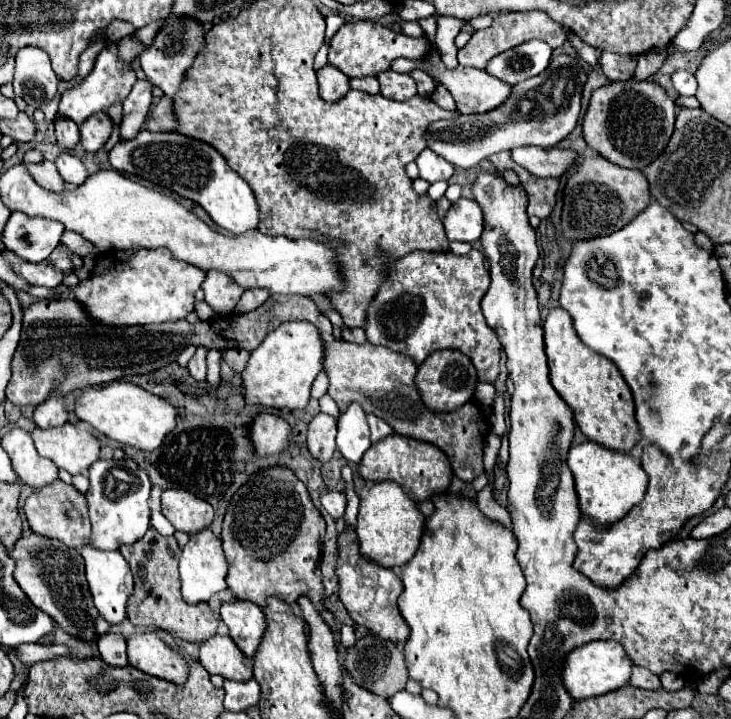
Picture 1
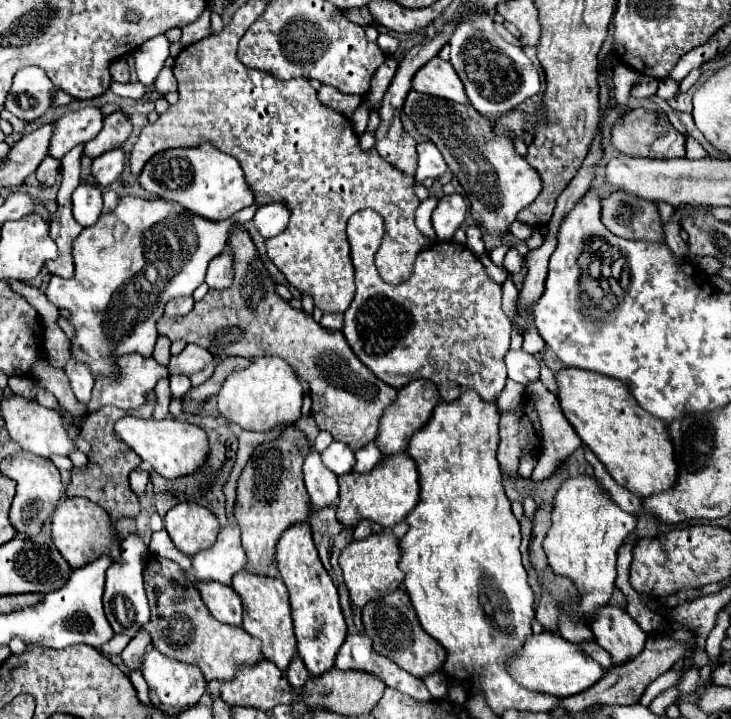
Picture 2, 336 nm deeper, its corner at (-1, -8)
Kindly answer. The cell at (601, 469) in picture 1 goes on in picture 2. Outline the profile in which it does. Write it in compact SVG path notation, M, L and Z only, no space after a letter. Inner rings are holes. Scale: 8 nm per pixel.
M577 474L569 476L561 484L555 496L551 520L553 526L545 536L545 554L549 566L555 574L567 576L575 582L581 594L579 612L591 620L595 610L605 606L613 594L617 578L617 550L627 534L635 528L637 518L629 512L623 512L595 476Z

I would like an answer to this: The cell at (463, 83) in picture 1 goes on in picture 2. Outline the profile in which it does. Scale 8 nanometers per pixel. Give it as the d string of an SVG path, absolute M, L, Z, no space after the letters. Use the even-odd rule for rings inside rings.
M441 58L429 60L413 76L413 90L459 104L469 104L469 98L465 98L465 88L461 86L461 80L457 78L453 66Z

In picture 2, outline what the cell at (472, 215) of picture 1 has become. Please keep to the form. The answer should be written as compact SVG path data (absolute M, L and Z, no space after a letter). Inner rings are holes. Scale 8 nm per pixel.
M451 194L443 196L433 210L433 230L437 234L437 240L451 240L453 234L459 230L459 226L465 220L465 212L468 210L467 200L460 194Z

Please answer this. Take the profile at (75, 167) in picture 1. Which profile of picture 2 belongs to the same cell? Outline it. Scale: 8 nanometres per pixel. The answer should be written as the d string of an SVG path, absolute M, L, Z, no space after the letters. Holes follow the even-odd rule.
M79 184L73 192L73 216L81 226L93 226L101 214L101 190L93 184Z

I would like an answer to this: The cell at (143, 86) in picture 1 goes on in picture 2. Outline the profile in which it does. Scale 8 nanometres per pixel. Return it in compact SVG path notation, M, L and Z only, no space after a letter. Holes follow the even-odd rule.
M123 148L109 150L93 160L93 176L101 186L113 184L125 168L125 152Z

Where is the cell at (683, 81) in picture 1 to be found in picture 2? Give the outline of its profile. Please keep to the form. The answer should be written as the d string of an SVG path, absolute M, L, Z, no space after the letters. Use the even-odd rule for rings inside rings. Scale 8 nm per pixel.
M665 78L665 80L661 80L661 82L659 82L657 96L661 96L661 98L669 100L669 98L673 98L673 96L677 94L677 90L679 90L679 82L675 82L675 80L671 80L671 78Z

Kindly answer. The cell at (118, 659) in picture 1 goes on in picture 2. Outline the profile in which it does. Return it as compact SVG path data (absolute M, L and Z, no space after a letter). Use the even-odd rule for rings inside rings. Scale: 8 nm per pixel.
M139 630L137 636L121 652L121 658L129 670L137 670L141 666L141 658L143 658L147 646L151 646L151 636L145 630Z

